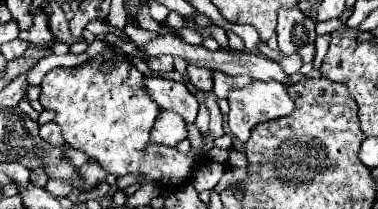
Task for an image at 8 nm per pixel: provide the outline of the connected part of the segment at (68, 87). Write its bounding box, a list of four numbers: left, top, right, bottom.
[40,48,196,188]

